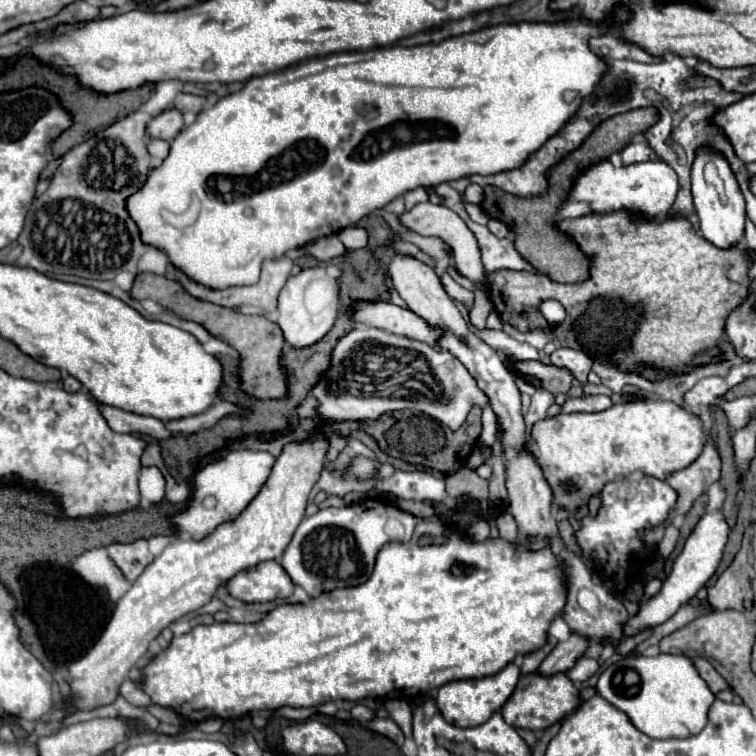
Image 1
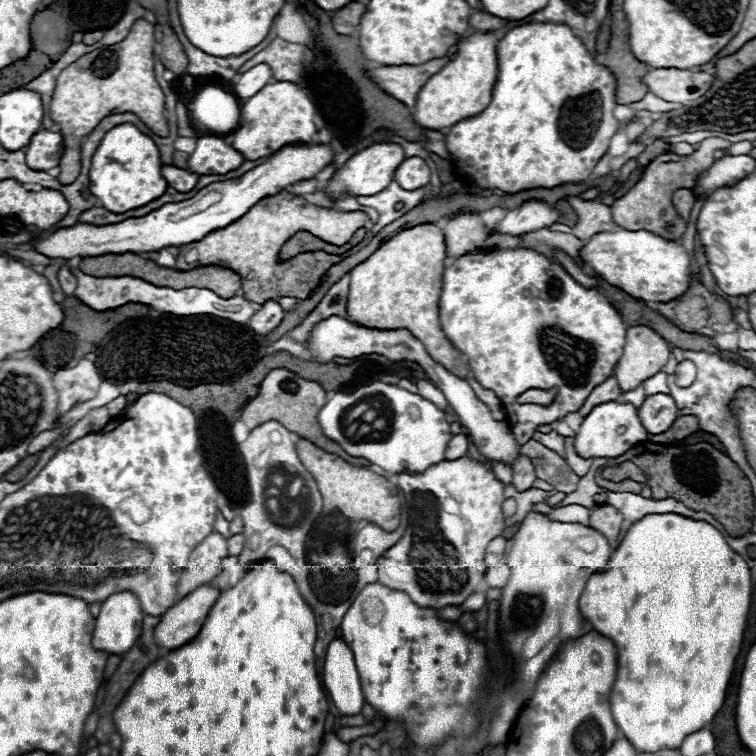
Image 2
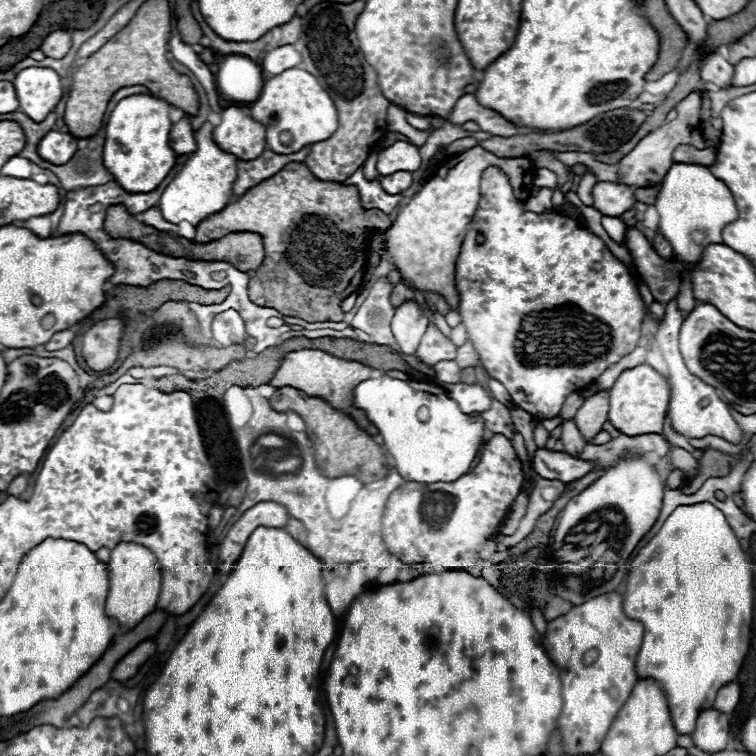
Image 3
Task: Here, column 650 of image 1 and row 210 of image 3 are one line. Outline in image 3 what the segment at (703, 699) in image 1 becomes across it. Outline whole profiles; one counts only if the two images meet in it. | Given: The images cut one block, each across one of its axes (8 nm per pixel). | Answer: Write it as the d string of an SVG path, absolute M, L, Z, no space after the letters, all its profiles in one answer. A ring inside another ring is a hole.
M674 162L666 172L654 202L660 216L660 234L674 246L680 262L696 262L708 244L722 244L722 228L738 218L732 192L708 166Z

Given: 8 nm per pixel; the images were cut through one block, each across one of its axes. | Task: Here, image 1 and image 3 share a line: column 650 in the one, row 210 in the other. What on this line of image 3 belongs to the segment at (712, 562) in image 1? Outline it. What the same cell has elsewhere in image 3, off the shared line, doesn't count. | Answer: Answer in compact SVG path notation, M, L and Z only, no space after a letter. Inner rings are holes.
M598 182L592 188L592 198L594 198L592 206L604 216L612 216L612 218L622 216L636 202L632 186L612 184L612 182Z

